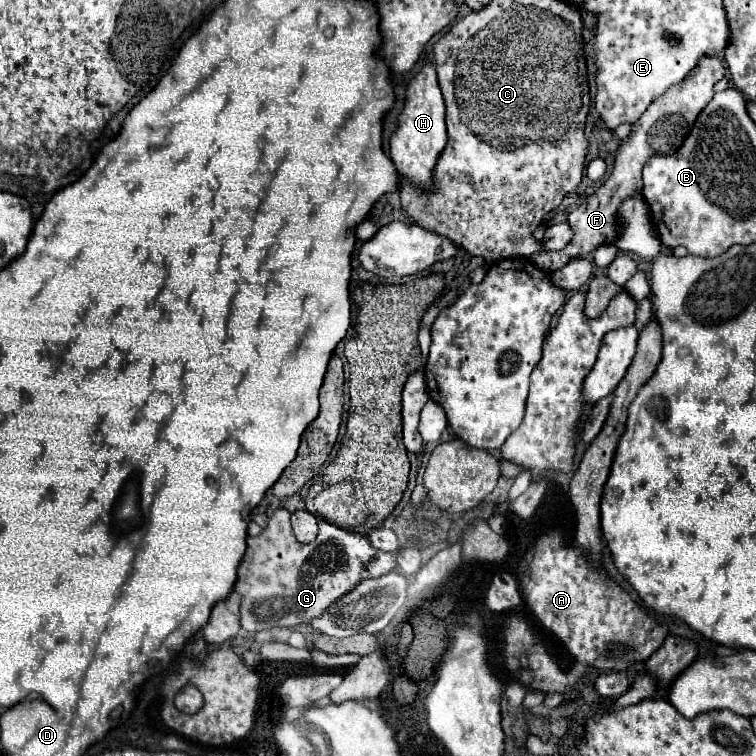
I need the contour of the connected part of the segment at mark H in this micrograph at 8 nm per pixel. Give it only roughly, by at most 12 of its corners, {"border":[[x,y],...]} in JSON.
{"border":[[434,63],[406,87],[390,159],[430,187],[444,149],[444,97]]}

